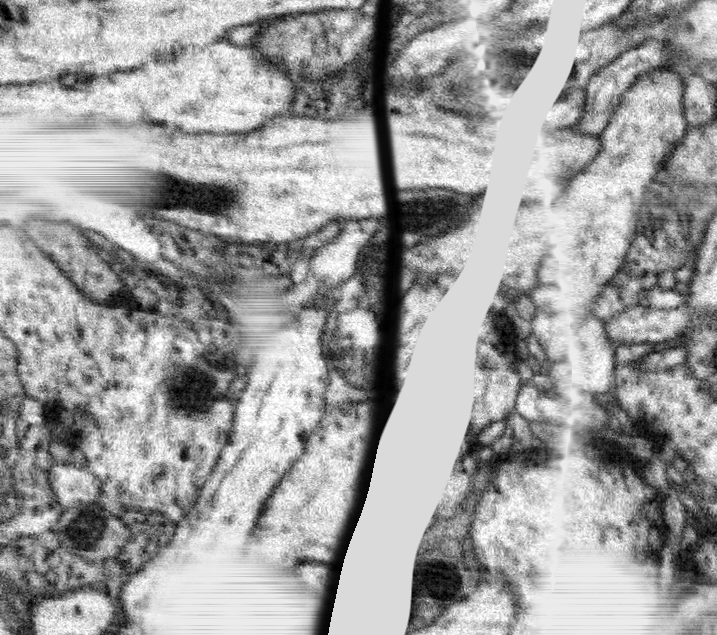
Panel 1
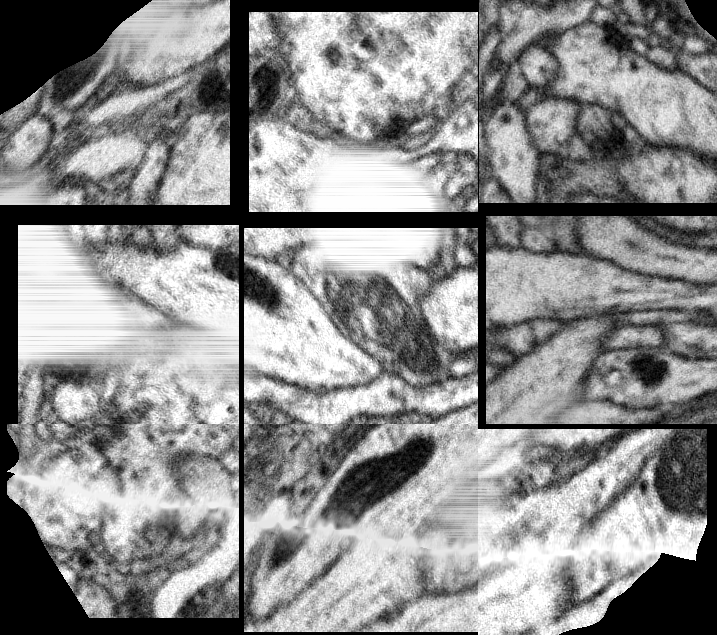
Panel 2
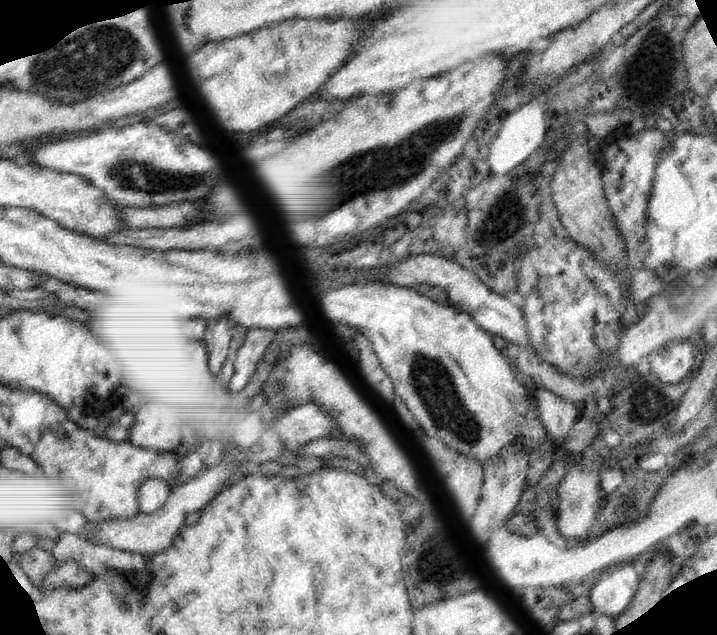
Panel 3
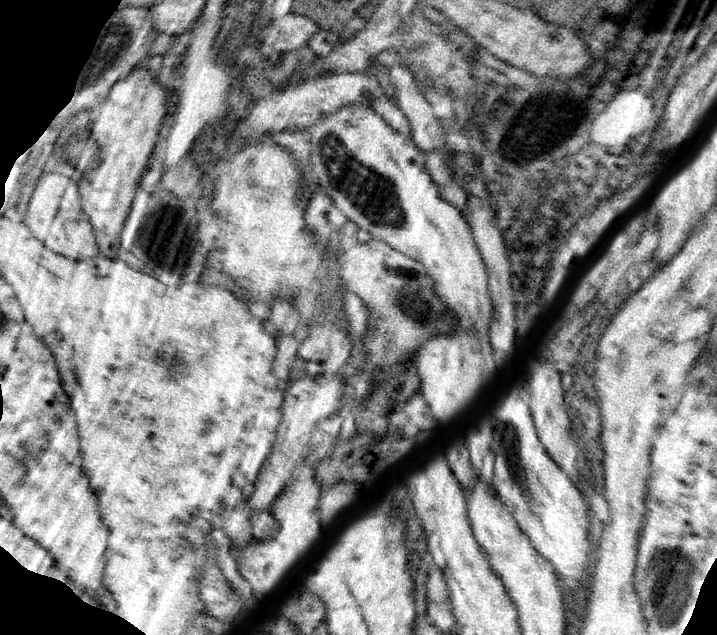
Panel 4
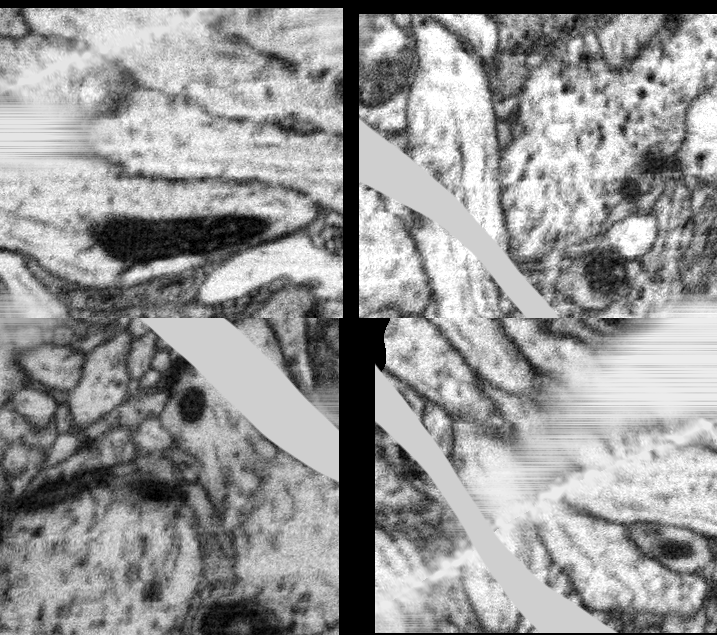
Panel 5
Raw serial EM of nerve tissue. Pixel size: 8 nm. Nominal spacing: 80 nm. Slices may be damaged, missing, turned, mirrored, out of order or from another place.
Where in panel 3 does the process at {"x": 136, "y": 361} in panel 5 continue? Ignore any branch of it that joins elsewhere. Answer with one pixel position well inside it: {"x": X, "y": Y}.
{"x": 217, "y": 337}

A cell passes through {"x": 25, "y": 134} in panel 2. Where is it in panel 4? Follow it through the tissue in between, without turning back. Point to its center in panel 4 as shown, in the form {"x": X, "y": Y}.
{"x": 176, "y": 14}

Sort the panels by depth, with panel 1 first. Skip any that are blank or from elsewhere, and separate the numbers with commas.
1, 5, 2, 3, 4

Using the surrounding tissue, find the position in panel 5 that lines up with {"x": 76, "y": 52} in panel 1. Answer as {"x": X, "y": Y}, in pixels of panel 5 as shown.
{"x": 294, "y": 105}

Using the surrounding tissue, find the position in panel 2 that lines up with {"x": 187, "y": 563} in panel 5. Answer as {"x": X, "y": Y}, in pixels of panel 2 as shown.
{"x": 329, "y": 96}

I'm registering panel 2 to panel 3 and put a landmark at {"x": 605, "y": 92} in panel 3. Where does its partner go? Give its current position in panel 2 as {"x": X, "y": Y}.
{"x": 173, "y": 573}

